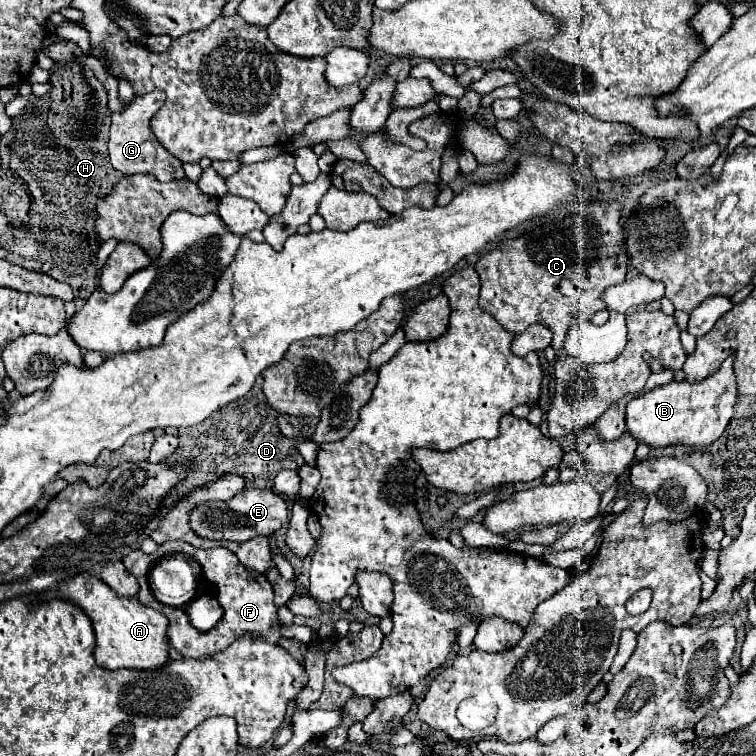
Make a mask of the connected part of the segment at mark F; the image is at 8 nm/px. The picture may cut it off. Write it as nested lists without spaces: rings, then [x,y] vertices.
[[[167,541],[163,545],[157,547],[157,551],[161,551],[163,555],[173,555],[173,553],[183,553],[183,555],[189,555],[193,559],[199,561],[199,565],[203,567],[203,573],[205,577],[215,583],[217,587],[217,597],[219,597],[219,603],[223,607],[223,619],[217,623],[217,627],[213,627],[211,631],[205,631],[201,633],[199,629],[195,629],[191,623],[189,623],[189,617],[181,611],[181,609],[171,609],[169,605],[159,605],[159,601],[155,601],[151,589],[149,589],[149,569],[153,565],[155,555],[146,555],[143,551],[131,551],[125,559],[123,559],[123,565],[125,569],[137,579],[139,583],[139,593],[137,593],[137,599],[163,613],[167,619],[169,619],[169,627],[167,627],[167,637],[169,641],[173,643],[173,647],[183,655],[183,657],[189,657],[189,659],[199,659],[203,655],[215,655],[217,651],[223,651],[227,649],[235,639],[243,637],[245,633],[257,633],[257,635],[267,635],[269,629],[279,621],[277,617],[277,607],[273,603],[273,589],[271,589],[271,583],[265,575],[261,573],[255,573],[255,571],[249,571],[247,567],[243,567],[239,563],[239,559],[225,547],[215,547],[215,549],[197,549],[193,545],[187,545],[183,541]]]

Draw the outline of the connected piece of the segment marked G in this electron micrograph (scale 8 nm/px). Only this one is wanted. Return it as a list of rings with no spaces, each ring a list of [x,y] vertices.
[[[155,89],[147,95],[135,97],[125,111],[111,115],[109,161],[117,171],[121,171],[125,175],[151,173],[151,175],[155,175],[157,181],[173,181],[173,179],[183,177],[183,163],[179,159],[171,157],[171,153],[167,153],[167,149],[163,149],[163,145],[159,145],[159,141],[155,139],[153,129],[151,129],[151,115],[155,115],[161,109],[163,101],[165,101],[165,93]]]

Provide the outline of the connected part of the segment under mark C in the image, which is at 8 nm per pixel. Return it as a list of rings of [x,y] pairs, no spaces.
[[[587,203],[587,209],[579,209],[579,213],[565,215],[561,219],[553,219],[543,223],[515,239],[501,241],[495,249],[485,253],[477,263],[475,271],[480,277],[481,291],[479,291],[479,307],[493,315],[501,327],[511,333],[523,333],[529,325],[541,323],[551,333],[551,347],[555,351],[563,349],[565,331],[573,319],[589,319],[593,313],[605,309],[601,301],[603,291],[609,285],[621,283],[627,277],[627,253],[625,253],[625,229],[621,225],[621,205],[601,205],[601,203]]]

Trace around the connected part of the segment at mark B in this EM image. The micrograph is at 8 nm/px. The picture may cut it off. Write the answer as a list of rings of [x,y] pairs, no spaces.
[[[735,357],[725,359],[723,365],[721,365],[721,369],[719,369],[717,373],[713,373],[711,377],[703,379],[701,383],[671,381],[671,383],[667,383],[667,385],[661,385],[661,387],[651,389],[651,391],[647,391],[647,393],[643,393],[643,395],[639,395],[639,397],[633,397],[633,399],[627,403],[627,431],[629,431],[635,439],[639,439],[639,441],[643,441],[643,443],[647,443],[647,445],[651,445],[651,447],[667,447],[667,445],[691,445],[691,447],[703,447],[703,445],[711,445],[713,441],[717,441],[717,439],[721,437],[721,433],[725,431],[725,427],[729,425],[729,421],[733,419],[733,413],[735,413],[735,403],[737,403],[737,381],[735,381],[735,371],[733,371],[733,361],[735,361]]]

